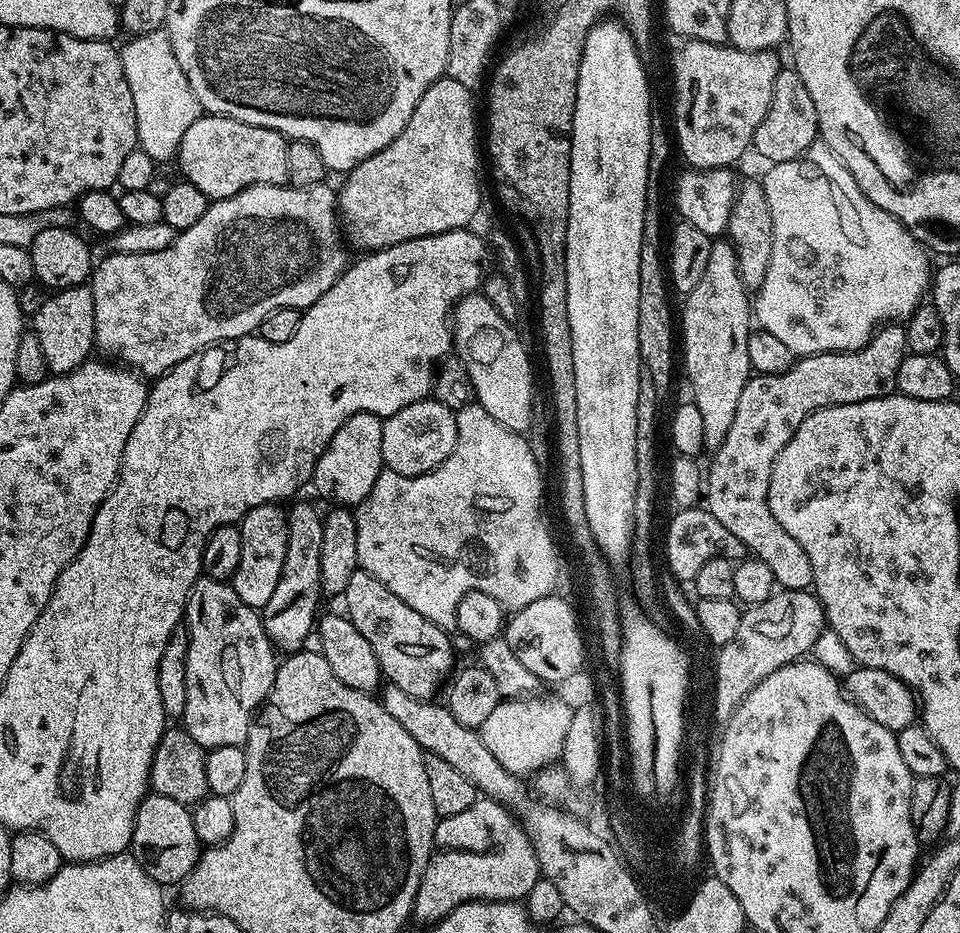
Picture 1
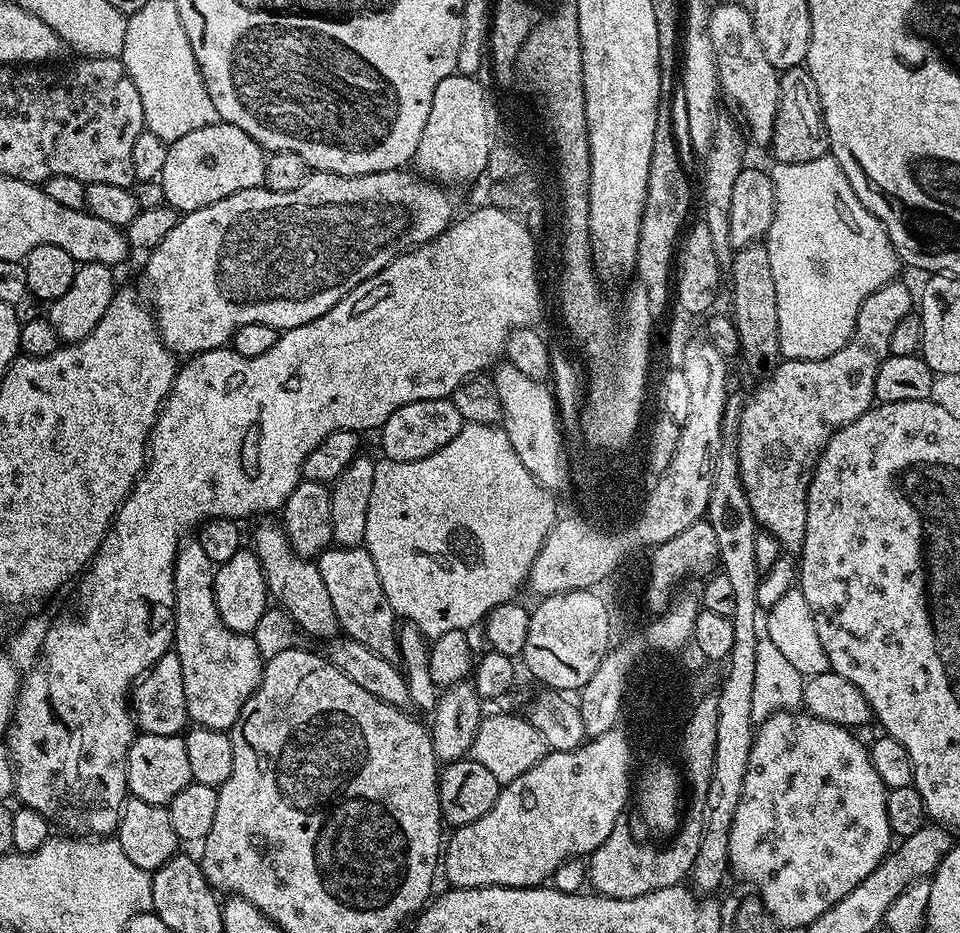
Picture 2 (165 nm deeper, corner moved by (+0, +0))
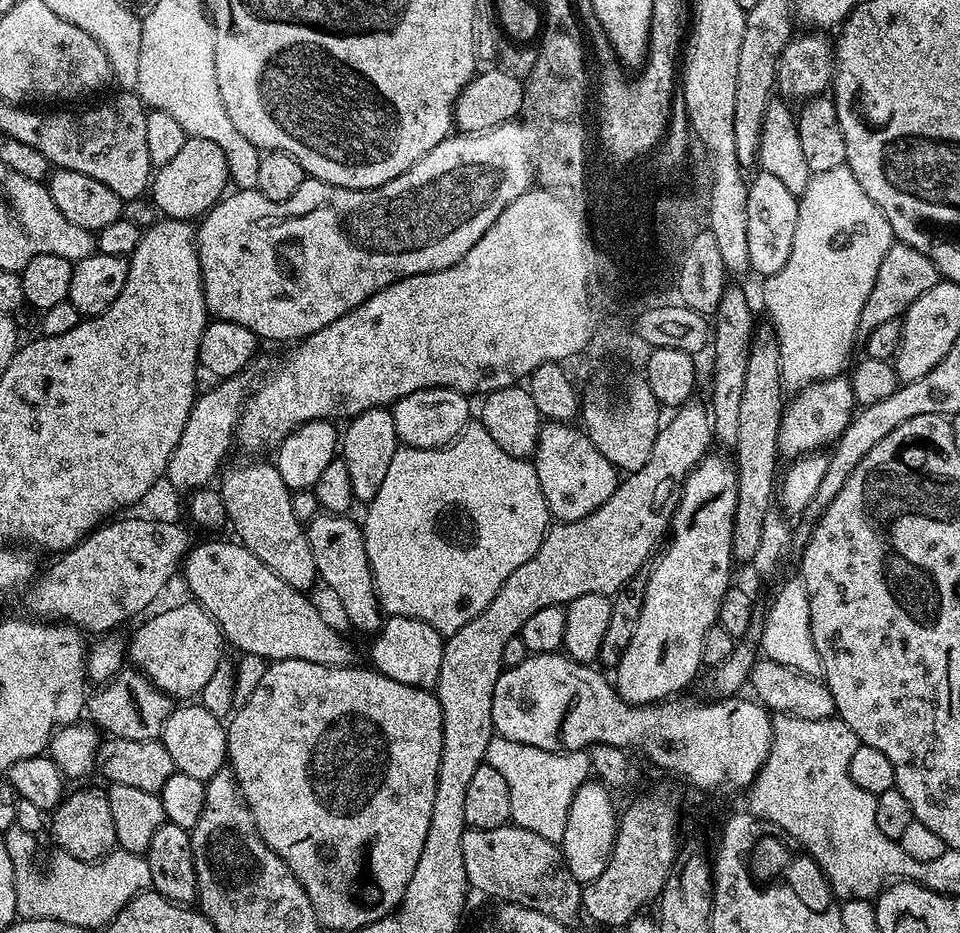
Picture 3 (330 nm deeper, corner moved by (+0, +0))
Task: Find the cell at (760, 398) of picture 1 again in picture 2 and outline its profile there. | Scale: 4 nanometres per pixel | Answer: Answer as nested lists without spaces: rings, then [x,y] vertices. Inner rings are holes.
[[[903,279],[892,280],[886,286],[874,290],[866,302],[858,310],[856,328],[852,337],[842,346],[842,350],[834,350],[826,358],[817,360],[785,360],[767,373],[759,381],[760,384],[744,401],[744,409],[740,415],[740,425],[736,435],[736,453],[738,454],[738,470],[742,478],[742,486],[746,490],[746,498],[750,502],[750,510],[754,514],[757,525],[768,532],[781,549],[788,554],[798,554],[806,538],[806,502],[808,501],[808,478],[824,444],[832,434],[853,424],[862,414],[873,407],[874,378],[878,376],[878,366],[890,354],[890,333],[898,326],[901,318],[914,311],[914,292],[902,282]]]

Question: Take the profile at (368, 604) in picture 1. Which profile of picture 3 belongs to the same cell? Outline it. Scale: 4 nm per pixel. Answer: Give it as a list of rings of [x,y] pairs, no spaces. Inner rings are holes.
[[[319,514],[307,521],[306,531],[310,542],[310,554],[314,554],[314,566],[319,583],[325,584],[336,595],[344,616],[360,632],[379,633],[382,627],[380,599],[372,584],[372,566],[368,563],[364,530],[348,514]]]

